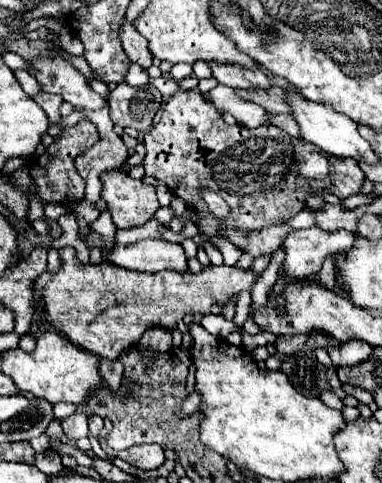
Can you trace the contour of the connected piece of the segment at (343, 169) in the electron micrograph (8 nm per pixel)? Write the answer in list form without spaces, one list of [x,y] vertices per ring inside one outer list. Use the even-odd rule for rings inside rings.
[[[331,157],[329,167],[329,175],[325,179],[317,179],[317,195],[333,193],[337,197],[351,197],[359,193],[365,177],[353,159]]]

